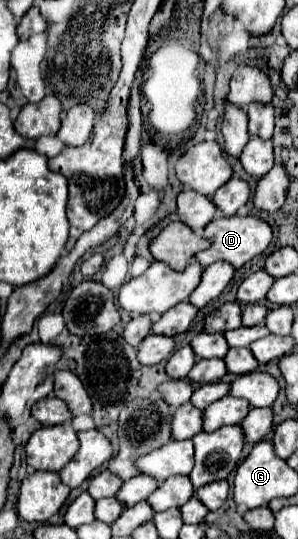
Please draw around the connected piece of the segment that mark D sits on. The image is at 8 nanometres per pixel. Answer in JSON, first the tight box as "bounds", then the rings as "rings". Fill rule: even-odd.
{"bounds":[195,215,273,269],"rings":[[[233,215],[233,217],[219,217],[219,219],[215,217],[205,227],[203,237],[209,239],[211,245],[209,245],[209,249],[205,249],[205,251],[195,255],[197,263],[201,263],[201,267],[207,267],[207,265],[211,265],[215,261],[227,261],[235,269],[239,269],[247,261],[251,261],[253,257],[261,255],[269,247],[271,239],[273,239],[273,231],[271,231],[269,223],[265,223],[265,221],[257,219],[257,217],[249,217],[249,215],[247,217],[237,217],[237,215]]]}

